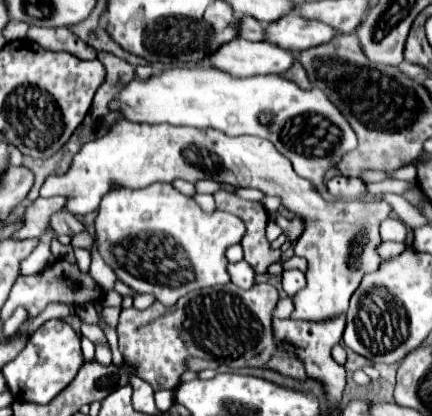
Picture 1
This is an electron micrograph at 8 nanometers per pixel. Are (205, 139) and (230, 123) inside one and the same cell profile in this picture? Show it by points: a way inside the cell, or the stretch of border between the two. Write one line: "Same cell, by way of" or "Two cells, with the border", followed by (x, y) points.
Two cells, with the border (153, 125), (173, 124), (203, 129), (213, 128), (221, 130), (230, 136), (252, 135), (267, 138), (267, 141), (272, 142), (278, 150)

